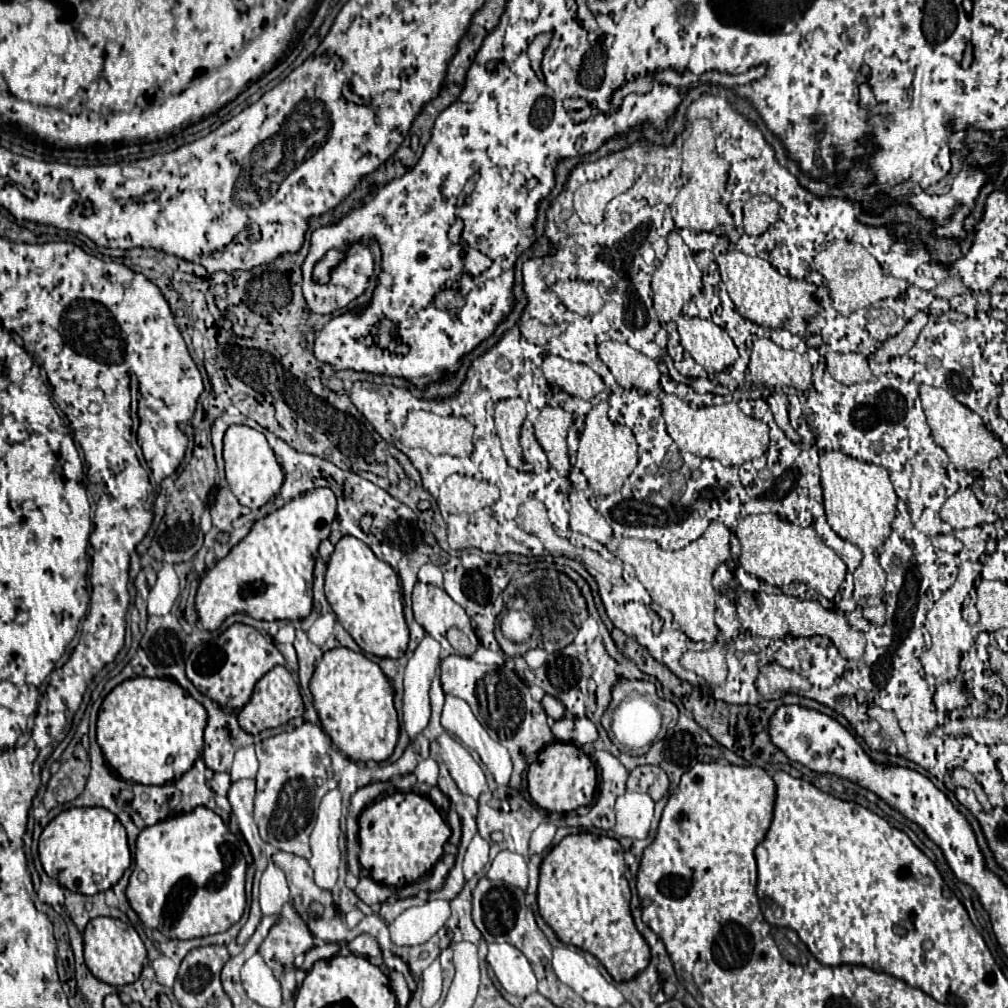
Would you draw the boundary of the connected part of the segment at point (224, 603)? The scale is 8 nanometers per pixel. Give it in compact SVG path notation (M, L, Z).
M317 487L259 519L247 537L199 581L195 609L203 627L215 631L233 613L247 613L265 621L305 619L313 607L311 585L317 547L329 537L335 515L335 493L329 487Z

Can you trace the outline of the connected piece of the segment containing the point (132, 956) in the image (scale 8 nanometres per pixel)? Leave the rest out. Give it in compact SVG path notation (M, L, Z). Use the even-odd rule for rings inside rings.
M113 917L91 919L83 931L83 943L85 943L85 963L89 971L99 981L109 985L127 985L137 981L143 965L147 963L147 951L139 933L131 925Z

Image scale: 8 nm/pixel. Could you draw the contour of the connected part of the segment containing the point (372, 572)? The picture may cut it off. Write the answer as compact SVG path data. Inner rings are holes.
M345 535L335 545L327 565L325 595L337 615L337 621L365 653L391 659L397 659L405 653L409 643L409 629L403 617L399 577L393 567L377 559L371 547L367 547L363 541Z

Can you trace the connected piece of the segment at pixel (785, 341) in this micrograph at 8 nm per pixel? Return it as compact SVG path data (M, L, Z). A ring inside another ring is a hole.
M783 327L771 330L770 339L778 345L781 345L784 349L793 349L799 340L797 336L794 337Z

